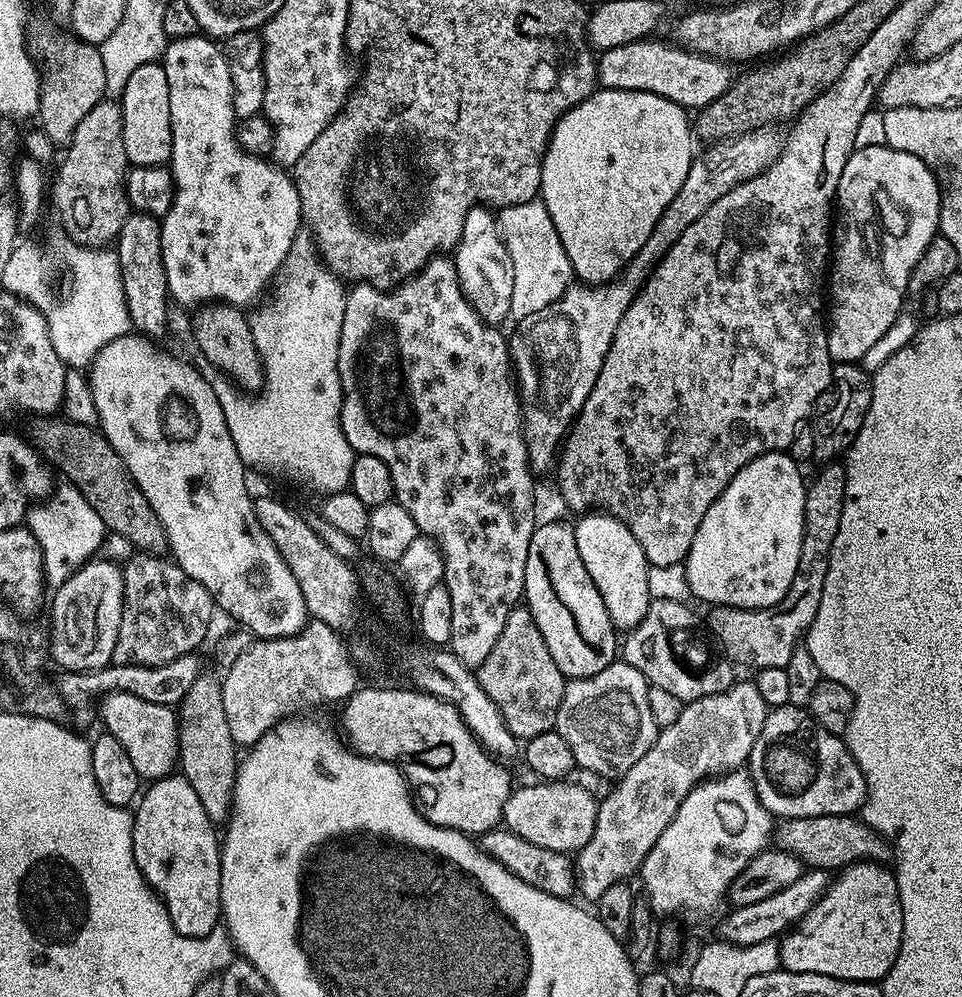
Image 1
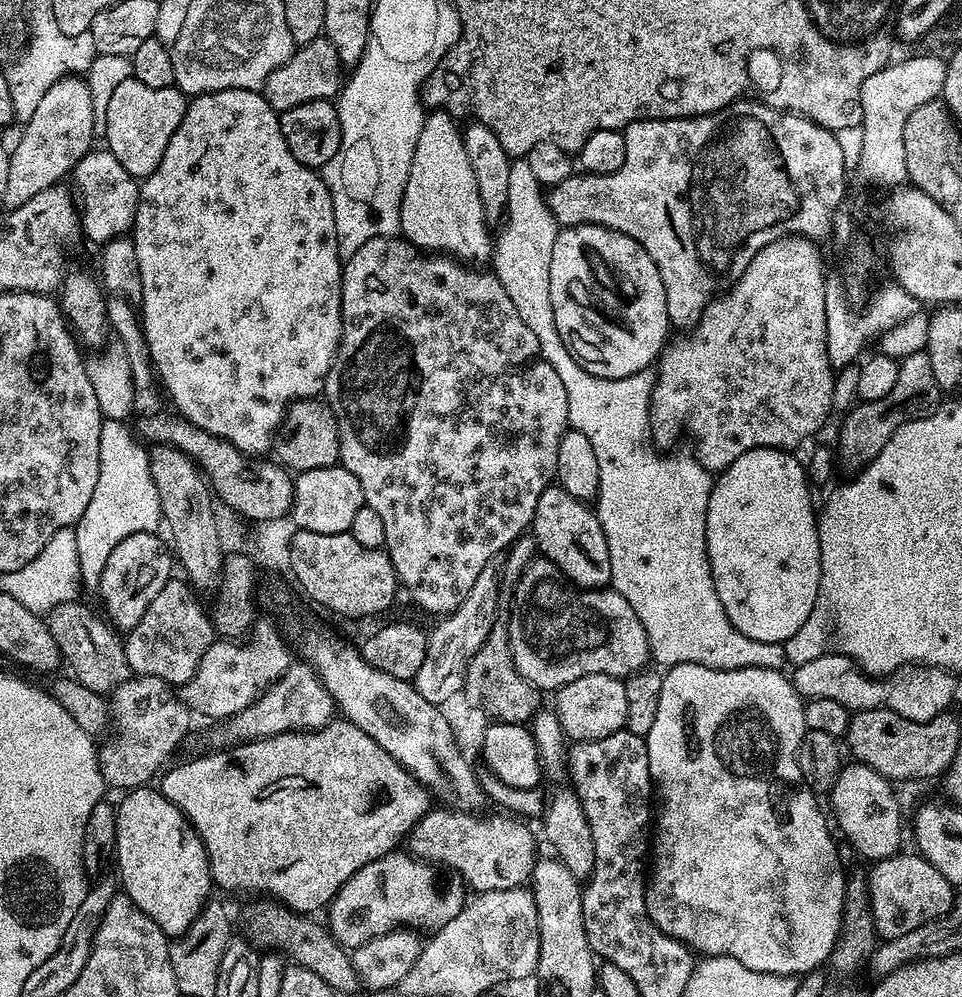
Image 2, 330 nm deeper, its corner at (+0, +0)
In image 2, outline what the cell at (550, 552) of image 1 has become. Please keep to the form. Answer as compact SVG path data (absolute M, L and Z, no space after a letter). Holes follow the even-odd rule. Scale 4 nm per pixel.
M550 486L542 498L538 498L538 510L534 510L530 532L536 537L539 555L554 562L565 581L581 590L608 588L611 585L610 550L606 546L606 534L595 511L585 501L574 498L562 487Z

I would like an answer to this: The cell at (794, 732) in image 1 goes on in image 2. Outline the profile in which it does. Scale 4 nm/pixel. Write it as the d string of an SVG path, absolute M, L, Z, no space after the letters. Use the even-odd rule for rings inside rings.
M859 762L845 763L837 774L830 791L832 798L832 812L836 815L836 824L848 835L848 840L868 859L868 862L885 860L897 855L900 848L900 804L896 801L896 792L893 781L887 780L870 766Z

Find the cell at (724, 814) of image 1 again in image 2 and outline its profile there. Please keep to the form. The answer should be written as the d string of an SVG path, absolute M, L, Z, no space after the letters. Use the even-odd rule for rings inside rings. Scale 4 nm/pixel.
M673 664L663 673L663 677L662 694L658 697L658 714L654 718L654 726L650 726L650 734L646 737L648 741L648 772L652 775L655 799L660 799L660 806L658 802L658 811L654 816L654 843L650 848L650 879L644 889L644 901L648 907L648 916L666 934L670 934L675 940L683 940L696 954L733 956L735 960L742 962L742 966L750 966L750 970L769 972L779 976L800 978L805 973L817 971L821 966L829 963L844 922L846 868L840 865L840 856L836 853L836 844L832 841L831 834L828 833L828 824L824 821L824 816L820 813L819 806L816 805L817 793L810 787L809 781L805 779L802 770L799 768L798 748L806 731L804 727L805 701L797 694L796 687L791 684L789 677L783 671L774 668L707 668L701 664Z

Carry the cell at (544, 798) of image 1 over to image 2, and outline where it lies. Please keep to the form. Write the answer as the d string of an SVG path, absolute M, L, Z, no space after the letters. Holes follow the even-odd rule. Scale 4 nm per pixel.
M433 807L413 826L406 837L406 848L411 855L452 868L448 870L461 876L465 885L476 894L519 888L531 881L538 859L536 836L524 825L527 823L523 819L503 814L479 820L468 810L448 811L452 812Z

